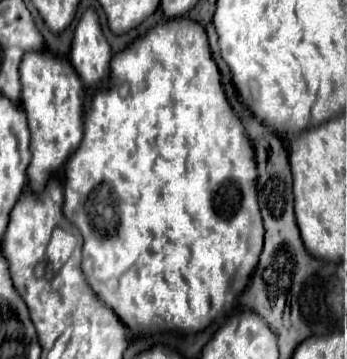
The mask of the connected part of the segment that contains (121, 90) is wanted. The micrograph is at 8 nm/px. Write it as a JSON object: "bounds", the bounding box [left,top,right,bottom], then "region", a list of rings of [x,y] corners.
{"bounds":[65,19,263,335],"region":[[[173,19],[165,25],[157,25],[147,31],[141,39],[131,43],[127,49],[111,59],[111,85],[107,89],[95,91],[95,97],[85,113],[85,133],[77,151],[65,163],[65,217],[81,229],[83,235],[83,263],[81,269],[97,293],[97,297],[135,333],[149,335],[153,331],[181,331],[181,333],[201,333],[219,315],[227,315],[233,309],[235,299],[249,285],[249,275],[253,275],[261,247],[263,247],[263,223],[257,205],[257,165],[253,147],[245,135],[241,119],[233,113],[227,103],[225,91],[219,81],[219,69],[211,57],[205,29],[187,19]]]}

